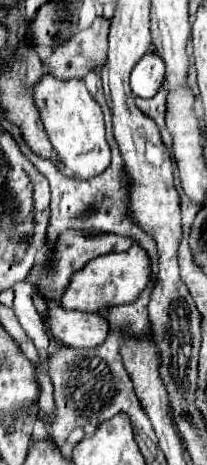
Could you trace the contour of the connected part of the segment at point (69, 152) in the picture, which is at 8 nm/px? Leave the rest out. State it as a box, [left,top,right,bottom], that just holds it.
[34,74,110,180]

